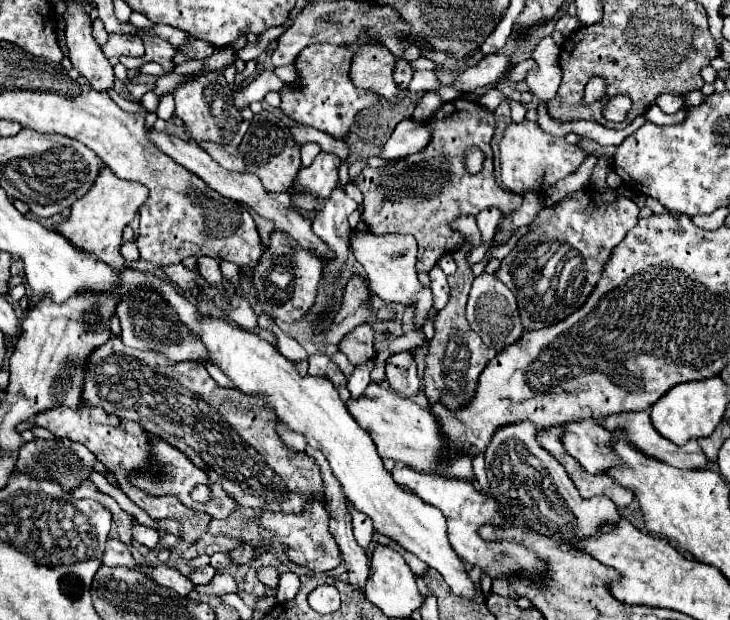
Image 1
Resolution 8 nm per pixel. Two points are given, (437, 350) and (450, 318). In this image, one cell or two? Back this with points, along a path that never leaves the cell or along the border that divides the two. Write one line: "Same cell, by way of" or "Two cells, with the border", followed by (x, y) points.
Same cell, by way of (443, 335)

